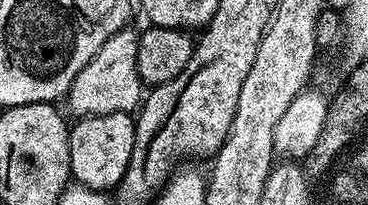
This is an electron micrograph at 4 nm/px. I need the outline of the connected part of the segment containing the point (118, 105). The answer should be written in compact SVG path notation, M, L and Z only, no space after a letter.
M126 28L115 32L107 44L95 52L95 56L75 76L67 95L68 113L77 118L103 116L111 112L128 114L136 111L143 101L143 83L137 71L138 31Z

